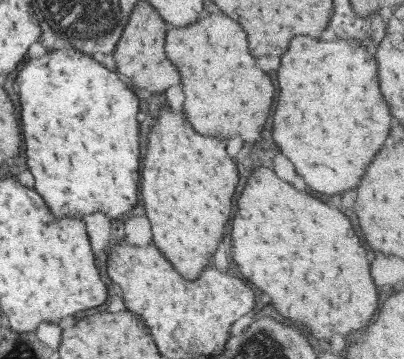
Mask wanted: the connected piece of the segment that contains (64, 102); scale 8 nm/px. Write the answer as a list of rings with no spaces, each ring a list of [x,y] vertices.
[[[60,49],[60,51],[52,51],[36,61],[26,61],[16,77],[18,81],[18,95],[22,101],[22,111],[20,111],[20,119],[22,119],[22,133],[24,133],[24,143],[26,143],[26,155],[28,155],[28,167],[30,173],[36,179],[36,191],[38,195],[42,195],[42,199],[46,201],[46,205],[50,207],[50,211],[60,219],[60,217],[84,217],[85,214],[96,213],[101,211],[105,213],[109,219],[122,219],[128,211],[132,211],[138,203],[138,181],[140,181],[140,129],[138,129],[138,97],[134,95],[134,91],[128,82],[120,76],[116,71],[111,71],[102,67],[100,63],[96,63],[92,56],[82,55],[79,49]]]

